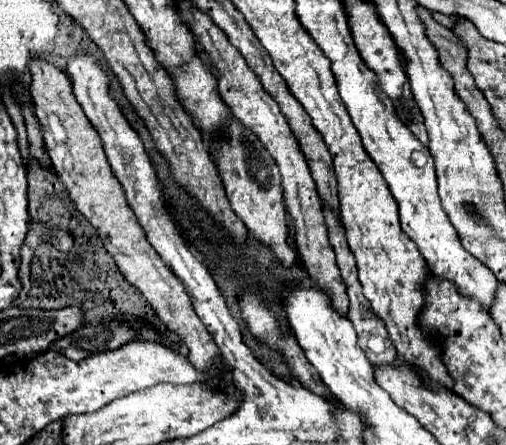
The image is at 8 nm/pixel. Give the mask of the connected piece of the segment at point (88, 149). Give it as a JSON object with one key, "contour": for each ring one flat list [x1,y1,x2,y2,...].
{"contour":[[42,58,30,60,30,74,32,74,30,96,34,104,34,114,42,126,52,168,66,186,78,212,86,216,86,220,98,230,102,244,114,258,122,276,144,294,144,298,160,316,160,320,186,342,190,350,188,354,190,362,198,370,212,366,218,356,218,346,214,344,210,332,206,332,202,320,198,320,192,308,192,300,186,294,182,282,170,272,170,268,166,268,162,258,154,252,154,248,146,240,144,228,138,224,134,212,126,202,120,182,112,174,98,132,92,128,90,120,86,120,86,114,82,112,78,100,72,94,72,82,68,74]]}

